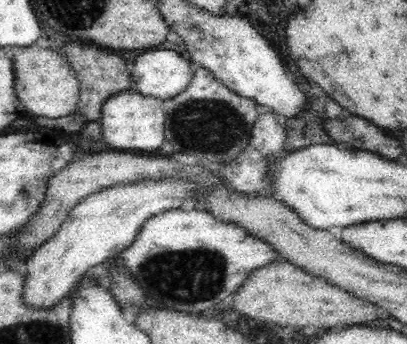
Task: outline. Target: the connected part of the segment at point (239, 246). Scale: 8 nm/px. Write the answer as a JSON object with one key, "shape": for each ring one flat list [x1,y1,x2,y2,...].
{"shape":[[174,210,155,215,140,229,140,235,120,255,113,257,116,264,126,266,146,293,164,307,176,307,176,311,204,311,216,303,230,303,231,295,253,273,272,263,282,261,267,240,252,236,248,229,238,228,222,221,212,212,202,210]]}

